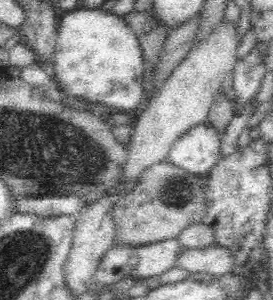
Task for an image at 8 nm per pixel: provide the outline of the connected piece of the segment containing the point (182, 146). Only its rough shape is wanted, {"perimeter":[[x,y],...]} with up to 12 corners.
{"perimeter":[[189,128],[167,159],[190,175],[220,162],[222,132]]}

